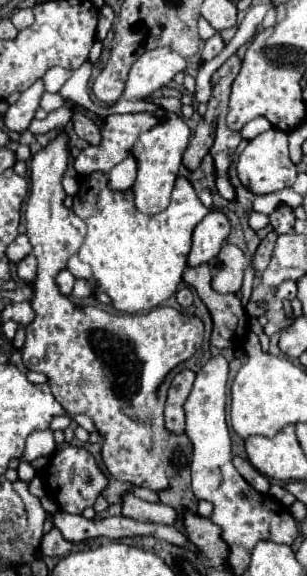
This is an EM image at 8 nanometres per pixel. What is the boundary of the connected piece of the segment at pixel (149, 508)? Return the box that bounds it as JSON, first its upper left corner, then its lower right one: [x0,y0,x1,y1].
[121,493,177,525]

